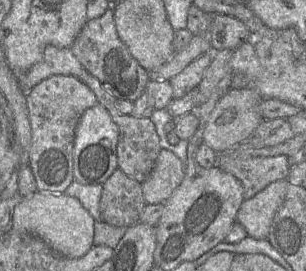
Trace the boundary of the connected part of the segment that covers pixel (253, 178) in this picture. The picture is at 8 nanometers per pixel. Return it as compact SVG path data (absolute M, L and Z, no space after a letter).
M239 154L218 155L216 166L236 177L248 200L269 184L288 177L288 157L242 157Z

